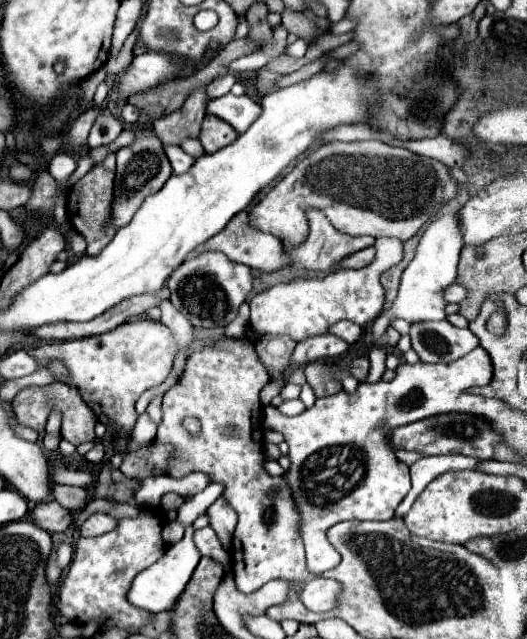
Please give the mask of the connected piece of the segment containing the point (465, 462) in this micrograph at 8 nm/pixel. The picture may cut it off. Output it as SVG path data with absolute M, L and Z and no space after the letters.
M439 455L439 457L423 457L411 465L411 493L403 499L399 509L395 511L395 517L403 517L409 507L413 505L415 497L425 489L425 485L435 479L437 475L451 471L451 469L473 469L479 463L479 459L463 457L463 455Z

